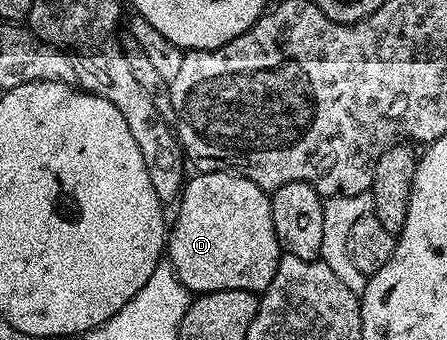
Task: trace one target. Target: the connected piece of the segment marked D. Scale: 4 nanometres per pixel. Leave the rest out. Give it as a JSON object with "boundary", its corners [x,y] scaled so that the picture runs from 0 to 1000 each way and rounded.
{"boundary":[[[454,503],[436,512],[436,526],[427,524],[409,547],[403,582],[396,588],[398,635],[385,644],[385,665],[376,679],[376,712],[369,747],[376,753],[376,771],[389,782],[394,815],[416,841],[416,853],[427,862],[459,862],[463,856],[499,856],[501,850],[546,850],[584,862],[595,853],[595,841],[617,815],[617,779],[626,759],[626,729],[617,674],[609,662],[609,615],[604,612],[604,574],[582,556],[582,544],[568,538],[566,524],[553,521],[541,509],[519,503]]]}

